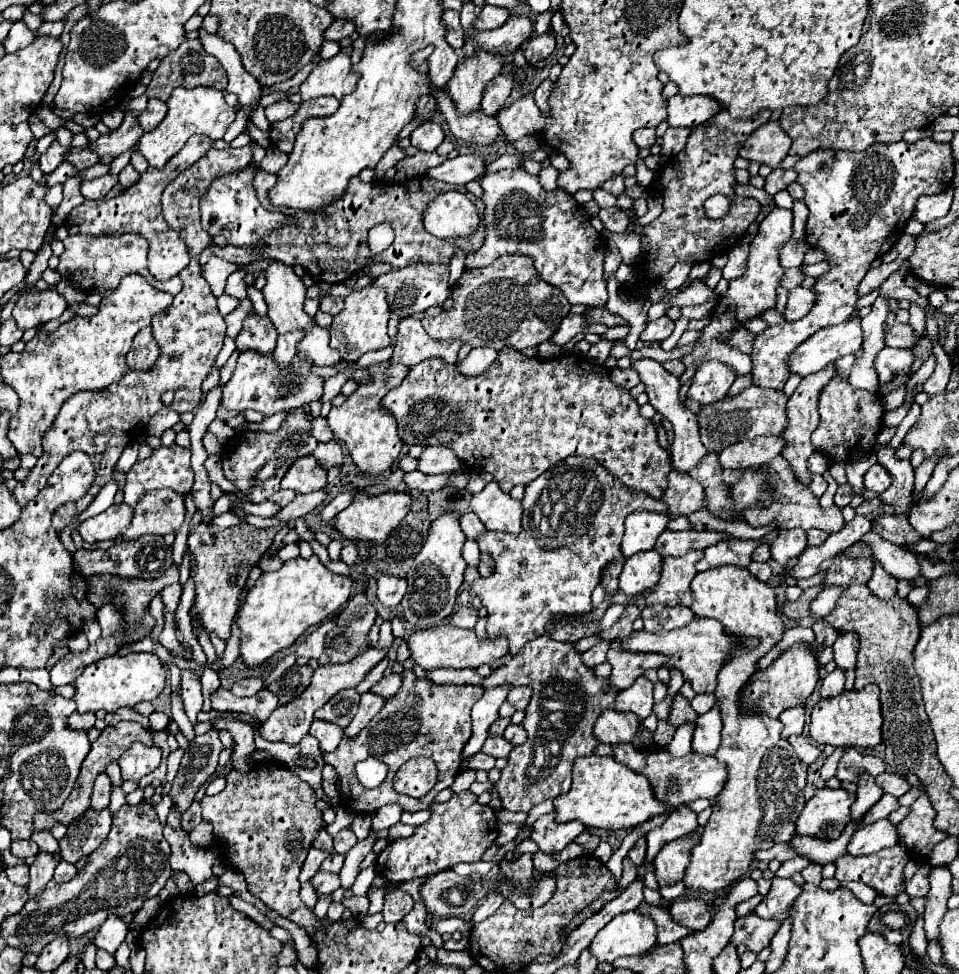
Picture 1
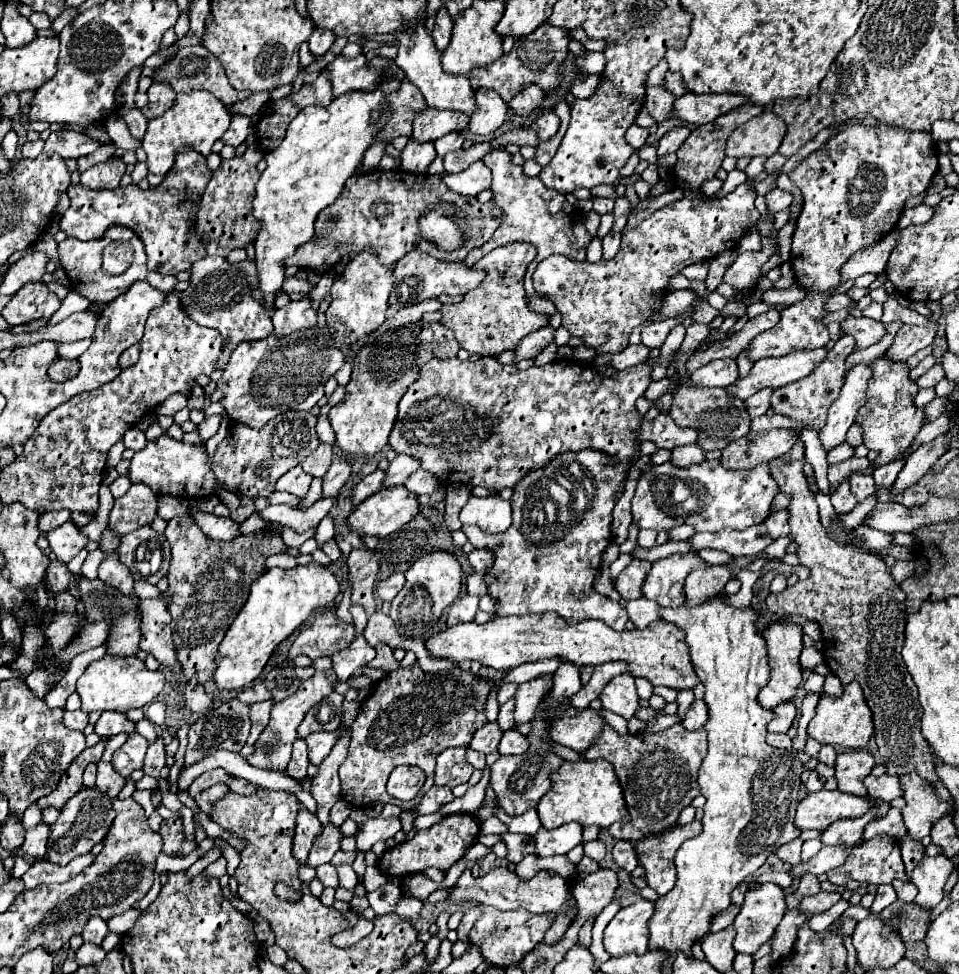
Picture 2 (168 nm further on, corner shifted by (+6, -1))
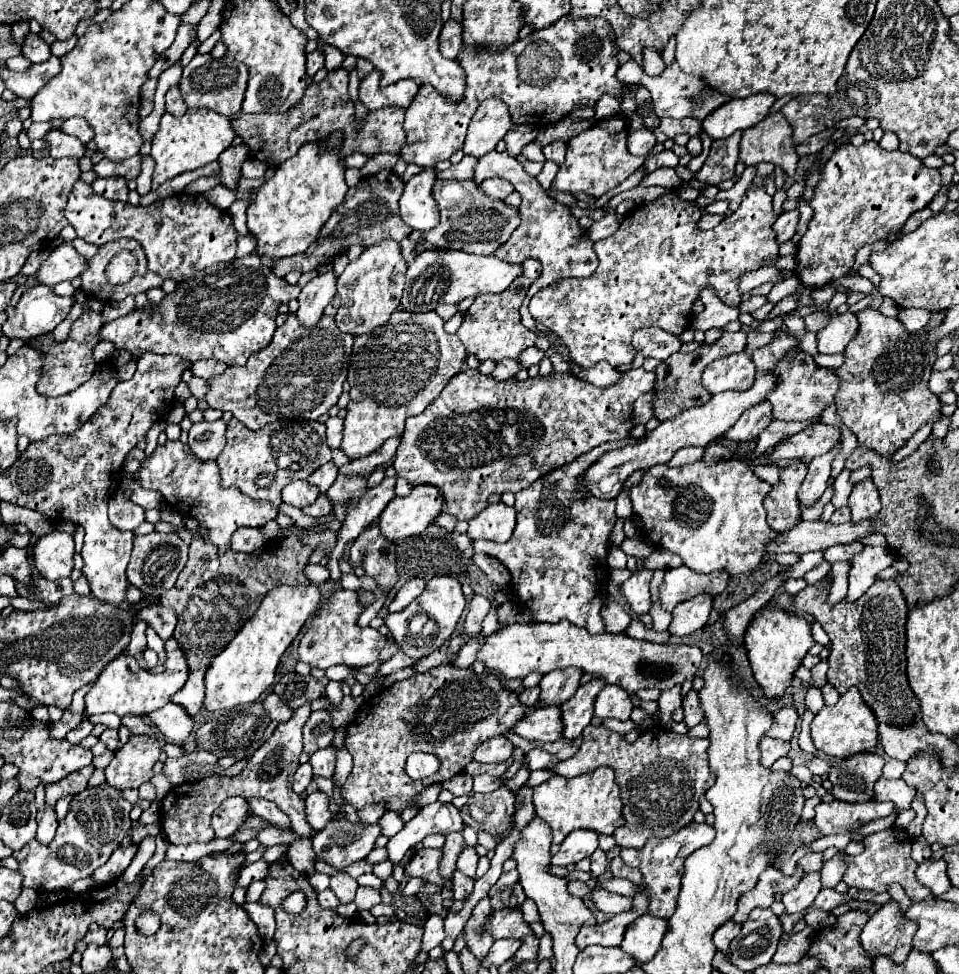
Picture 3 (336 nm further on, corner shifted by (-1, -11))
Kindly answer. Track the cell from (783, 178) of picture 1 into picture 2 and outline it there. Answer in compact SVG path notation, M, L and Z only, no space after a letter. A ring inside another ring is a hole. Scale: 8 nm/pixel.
M775 188L775 190L771 190L771 192L765 196L765 200L767 200L767 210L773 212L773 214L777 214L777 212L781 212L781 210L789 210L793 196L787 194L787 192L781 190L781 188Z

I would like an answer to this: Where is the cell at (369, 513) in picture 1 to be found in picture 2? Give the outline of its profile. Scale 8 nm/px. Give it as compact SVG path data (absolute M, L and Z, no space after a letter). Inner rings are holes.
M395 486L371 494L347 518L347 524L361 536L385 538L403 528L407 522L411 522L417 512L417 494L409 492L405 486Z

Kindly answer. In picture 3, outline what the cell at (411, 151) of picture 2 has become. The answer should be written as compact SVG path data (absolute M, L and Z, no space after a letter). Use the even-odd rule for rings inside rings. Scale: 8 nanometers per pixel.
M422 168L422 174L416 174L406 182L400 198L400 216L414 230L432 230L438 226L438 206L432 198L434 182L434 168Z

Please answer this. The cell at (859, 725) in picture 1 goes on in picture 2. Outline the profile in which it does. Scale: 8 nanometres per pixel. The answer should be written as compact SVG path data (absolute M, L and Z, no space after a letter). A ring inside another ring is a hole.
M857 682L845 684L841 696L831 696L831 694L823 692L819 698L819 704L817 704L817 714L809 722L807 732L811 738L815 738L821 744L843 746L843 748L853 748L853 750L865 748L869 738L873 736L873 718L871 718L869 706L865 704L859 684Z

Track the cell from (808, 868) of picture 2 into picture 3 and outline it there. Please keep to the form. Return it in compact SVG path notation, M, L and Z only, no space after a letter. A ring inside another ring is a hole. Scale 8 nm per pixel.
M820 872L806 874L794 890L790 890L790 892L786 892L782 896L786 912L802 912L802 910L806 910L814 902L814 898L818 896L820 890L822 890Z

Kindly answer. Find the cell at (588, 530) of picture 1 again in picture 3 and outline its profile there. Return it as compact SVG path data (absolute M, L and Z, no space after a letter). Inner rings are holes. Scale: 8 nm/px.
M642 438L606 442L582 454L582 458L576 458L574 462L538 478L534 486L516 494L516 528L508 542L472 542L476 552L496 556L510 570L514 596L518 604L530 612L534 622L570 620L572 624L586 628L590 634L606 632L600 610L606 602L606 558L610 534L616 522L616 502L590 498L590 494L578 494L578 474L588 470L602 454L640 440Z

